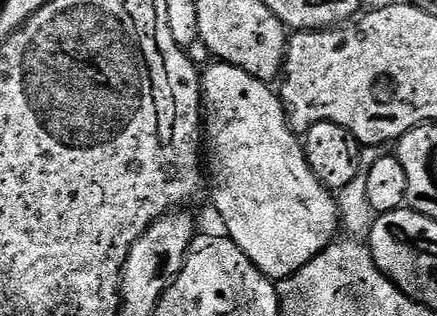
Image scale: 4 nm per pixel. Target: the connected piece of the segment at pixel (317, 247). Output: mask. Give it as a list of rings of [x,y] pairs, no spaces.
[[[220,61],[211,64],[204,68],[200,78],[211,201],[227,228],[226,236],[241,247],[256,268],[272,279],[289,278],[336,240],[335,232],[341,229],[339,202],[336,194],[322,185],[312,171],[304,142],[289,124],[276,90],[241,68]]]

